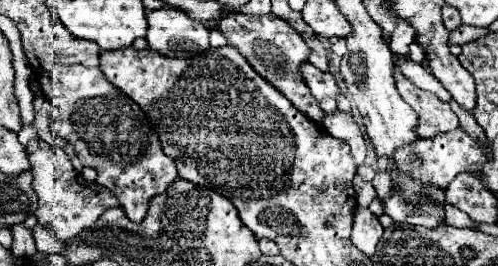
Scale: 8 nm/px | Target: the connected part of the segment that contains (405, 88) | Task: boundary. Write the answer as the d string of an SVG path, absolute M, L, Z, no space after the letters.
M394 65L394 79L402 99L418 113L418 125L414 131L420 137L434 137L438 133L458 127L458 117L450 109L450 105L440 101L434 93L418 89L412 81L408 81L402 75L398 65Z

